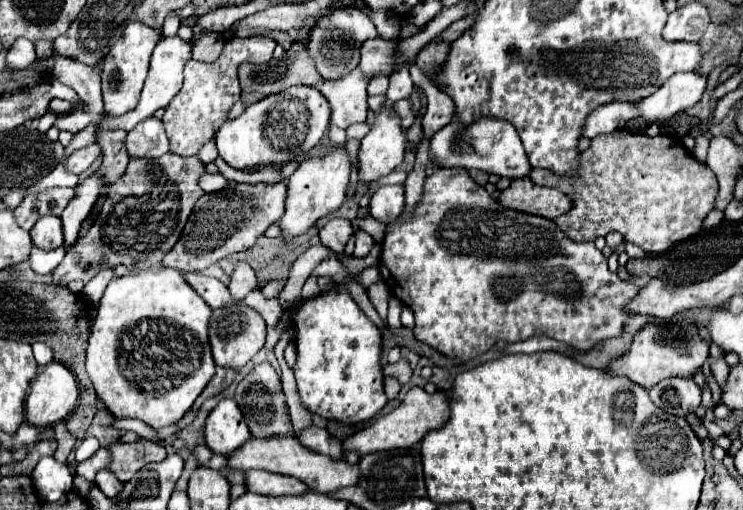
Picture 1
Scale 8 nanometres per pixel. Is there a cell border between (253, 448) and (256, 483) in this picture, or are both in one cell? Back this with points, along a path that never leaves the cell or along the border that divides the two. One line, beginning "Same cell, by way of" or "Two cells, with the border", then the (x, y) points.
Two cells, with the border (245, 474), (248, 471), (262, 470), (296, 477), (296, 479), (301, 479), (308, 485), (311, 490)

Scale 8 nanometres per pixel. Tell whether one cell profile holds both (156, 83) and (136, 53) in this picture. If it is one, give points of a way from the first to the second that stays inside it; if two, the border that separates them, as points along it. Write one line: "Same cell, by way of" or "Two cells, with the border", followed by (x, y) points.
Two cells, with the border (109, 117), (121, 117), (128, 111), (136, 108), (145, 80), (147, 79), (152, 53), (159, 41)

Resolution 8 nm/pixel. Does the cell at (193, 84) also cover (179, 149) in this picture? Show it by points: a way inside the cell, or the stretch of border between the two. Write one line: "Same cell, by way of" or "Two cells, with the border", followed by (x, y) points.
Same cell, by way of (192, 105), (186, 140)

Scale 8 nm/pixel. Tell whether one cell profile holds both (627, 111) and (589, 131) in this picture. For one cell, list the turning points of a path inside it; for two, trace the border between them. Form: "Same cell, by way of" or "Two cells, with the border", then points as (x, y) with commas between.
Same cell, by way of (606, 116)

